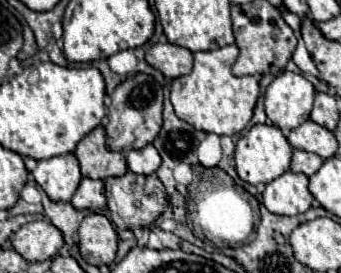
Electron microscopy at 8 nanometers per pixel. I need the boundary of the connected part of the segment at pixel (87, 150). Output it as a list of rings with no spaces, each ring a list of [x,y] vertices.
[[[98,126],[80,140],[74,150],[76,158],[80,160],[82,176],[86,178],[110,178],[110,176],[124,176],[128,170],[126,158],[122,152],[112,152],[106,148],[106,132],[104,126]]]

